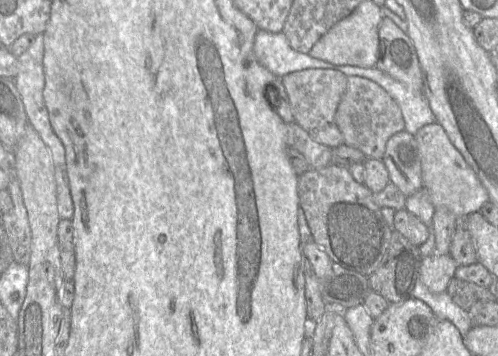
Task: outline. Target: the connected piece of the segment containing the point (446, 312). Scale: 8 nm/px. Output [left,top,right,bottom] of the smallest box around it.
[411,278,472,337]

